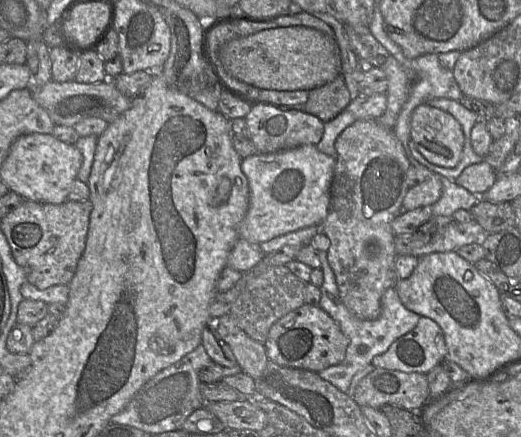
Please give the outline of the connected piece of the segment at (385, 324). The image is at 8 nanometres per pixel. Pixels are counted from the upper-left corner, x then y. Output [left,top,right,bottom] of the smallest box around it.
[318,250,421,393]

